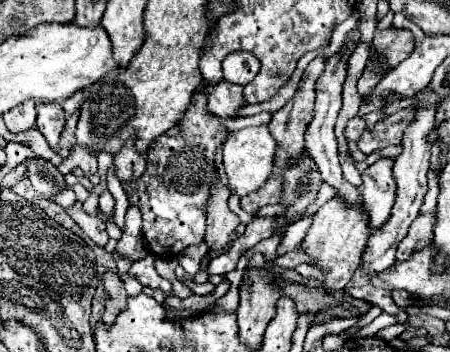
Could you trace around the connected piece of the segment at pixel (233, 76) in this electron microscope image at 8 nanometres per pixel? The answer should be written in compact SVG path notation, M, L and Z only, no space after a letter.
M231 52L223 60L225 80L231 84L249 84L259 72L259 60L251 52Z

